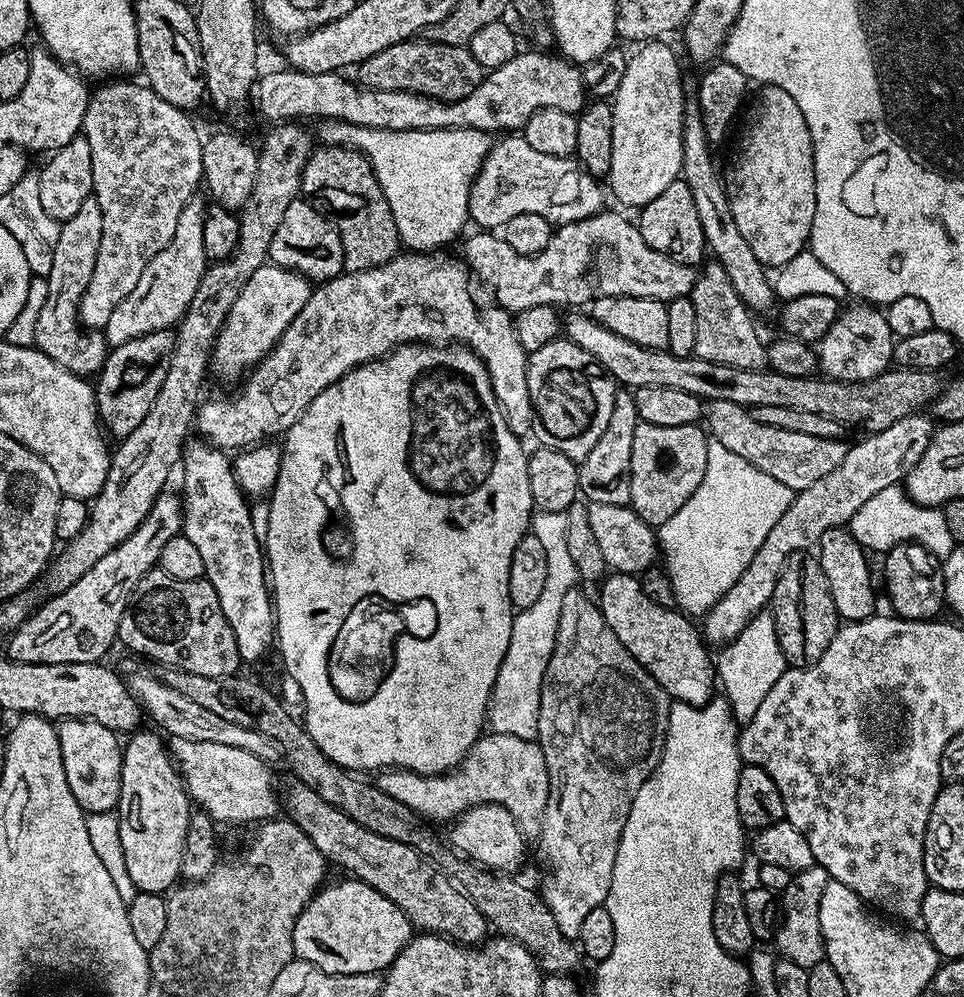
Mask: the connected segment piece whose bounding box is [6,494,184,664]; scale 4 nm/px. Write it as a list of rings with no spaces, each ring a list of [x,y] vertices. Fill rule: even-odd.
[[[161,494],[154,502],[150,514],[106,558],[94,562],[90,570],[74,586],[65,592],[55,593],[39,605],[32,615],[9,635],[6,641],[7,659],[23,664],[69,664],[90,662],[95,664],[105,659],[104,655],[117,643],[120,635],[120,619],[126,610],[132,591],[142,577],[157,567],[162,546],[170,538],[181,535],[184,510],[179,495]],[[44,604],[44,605],[43,605]]]

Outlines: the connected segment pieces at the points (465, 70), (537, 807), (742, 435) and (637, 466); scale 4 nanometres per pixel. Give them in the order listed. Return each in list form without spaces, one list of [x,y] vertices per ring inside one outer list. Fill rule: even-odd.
[[[413,38],[394,46],[386,46],[378,54],[366,58],[358,65],[359,83],[374,90],[402,90],[432,96],[436,100],[466,98],[484,79],[486,70],[474,62],[474,54],[459,44],[436,44],[432,40]]]
[[[494,731],[481,735],[460,766],[451,772],[442,772],[439,776],[419,776],[404,768],[394,768],[381,771],[374,783],[390,794],[390,798],[410,806],[410,810],[429,821],[452,822],[469,808],[477,808],[479,804],[497,804],[510,810],[520,831],[528,838],[539,837],[550,790],[546,758],[539,743]]]
[[[713,400],[707,405],[706,428],[711,439],[722,442],[726,450],[734,450],[738,458],[746,458],[746,462],[758,466],[758,470],[770,474],[770,478],[778,478],[778,482],[792,489],[793,493],[818,482],[818,478],[826,478],[826,474],[830,474],[830,470],[842,462],[849,450],[843,439],[814,438],[814,434],[794,434],[794,430],[762,426],[762,422],[755,420],[749,409],[721,400]]]
[[[642,422],[637,426],[630,453],[630,506],[638,518],[653,526],[672,521],[690,494],[698,490],[702,474],[706,474],[708,442],[709,437],[700,424],[650,426]]]

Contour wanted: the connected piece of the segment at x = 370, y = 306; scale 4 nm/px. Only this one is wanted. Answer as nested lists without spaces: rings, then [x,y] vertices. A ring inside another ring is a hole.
[[[412,252],[411,254],[401,254],[393,258],[390,262],[371,268],[370,270],[362,270],[361,272],[344,272],[339,276],[335,276],[332,280],[325,280],[313,291],[312,297],[306,302],[306,306],[302,306],[302,310],[298,314],[298,318],[294,318],[294,322],[290,322],[290,326],[286,326],[286,330],[282,334],[282,338],[276,345],[265,354],[264,359],[247,373],[246,379],[239,385],[240,393],[233,400],[208,400],[205,399],[200,407],[196,410],[196,419],[194,428],[197,433],[207,443],[214,448],[221,450],[229,450],[228,448],[236,448],[235,450],[244,450],[249,446],[259,445],[267,436],[279,437],[288,431],[290,426],[294,426],[294,422],[305,412],[310,406],[310,402],[314,398],[318,398],[318,394],[322,394],[322,390],[326,390],[326,386],[330,386],[334,382],[338,382],[342,377],[358,367],[359,364],[368,364],[372,360],[383,360],[388,353],[394,349],[400,348],[403,344],[427,344],[429,346],[463,346],[473,352],[480,361],[486,366],[486,370],[490,374],[490,382],[494,394],[500,403],[502,414],[506,418],[506,422],[510,426],[510,430],[514,435],[524,438],[528,432],[531,433],[534,428],[534,417],[532,414],[532,403],[530,402],[530,386],[528,385],[528,358],[529,353],[522,350],[522,342],[518,342],[518,334],[513,317],[505,312],[499,306],[491,306],[485,312],[479,312],[476,304],[472,301],[472,292],[468,289],[468,280],[470,281],[470,272],[467,267],[459,259],[451,260],[448,256],[440,256],[444,254],[429,254],[427,252]]]

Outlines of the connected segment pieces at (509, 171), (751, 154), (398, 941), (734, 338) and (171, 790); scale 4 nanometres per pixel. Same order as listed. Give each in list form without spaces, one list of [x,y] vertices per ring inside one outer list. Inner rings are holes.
[[[508,134],[493,143],[479,174],[476,175],[468,203],[468,215],[471,223],[476,223],[475,227],[480,230],[503,229],[504,224],[518,214],[542,214],[542,218],[546,218],[553,226],[559,226],[585,220],[605,211],[604,192],[606,196],[605,185],[597,177],[591,176],[580,165],[579,160],[571,156],[554,158],[554,154],[542,154],[534,150],[534,146],[530,146],[523,135]]]
[[[772,84],[763,85],[759,89],[761,92],[756,97],[751,97],[752,109],[748,112],[748,121],[744,124],[744,129],[740,132],[740,141],[736,144],[736,157],[732,160],[728,172],[723,173],[724,189],[728,192],[730,198],[730,210],[734,210],[734,223],[738,226],[742,238],[746,238],[746,242],[750,242],[750,250],[754,250],[754,254],[758,258],[758,262],[762,262],[764,267],[769,270],[779,270],[784,264],[790,262],[799,252],[805,251],[809,247],[810,237],[812,234],[812,223],[814,222],[814,214],[816,213],[816,179],[814,178],[814,146],[810,138],[810,126],[806,126],[806,118],[802,118],[802,110],[798,107],[798,102],[794,102],[794,98],[790,98],[790,94],[786,94],[786,90],[775,88]]]
[[[344,878],[337,884],[329,883],[321,887],[312,901],[302,910],[292,935],[292,951],[299,959],[318,966],[323,972],[330,974],[366,974],[367,972],[383,973],[398,958],[400,951],[412,940],[414,929],[406,914],[390,898],[378,894],[361,880]]]
[[[708,263],[699,269],[690,293],[697,322],[694,355],[706,362],[718,362],[722,366],[738,366],[742,370],[763,369],[768,363],[768,349],[765,341],[760,341],[756,333],[753,313],[749,312],[742,298],[738,298],[738,290],[730,286],[726,270],[722,270],[718,263]]]
[[[156,730],[144,731],[131,733],[122,748],[124,761],[118,797],[122,854],[126,857],[130,882],[139,891],[164,894],[180,880],[182,846],[194,805],[184,789],[184,777],[166,747],[165,737]]]

